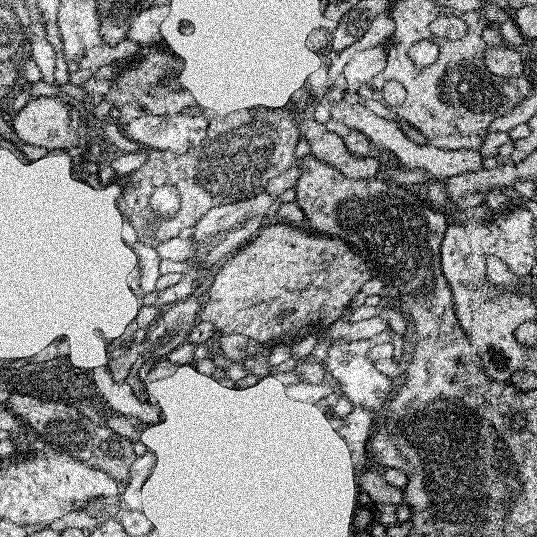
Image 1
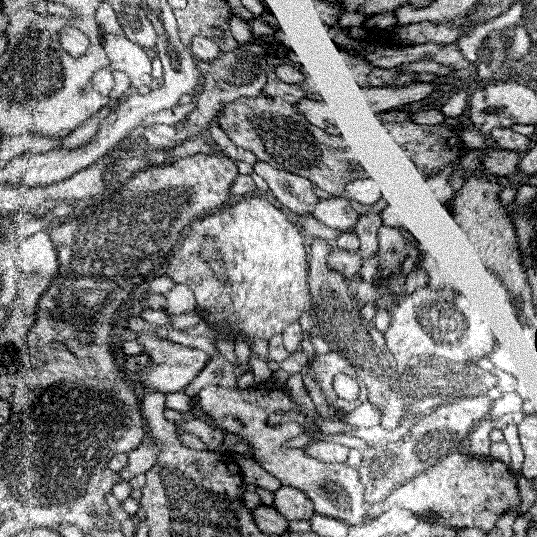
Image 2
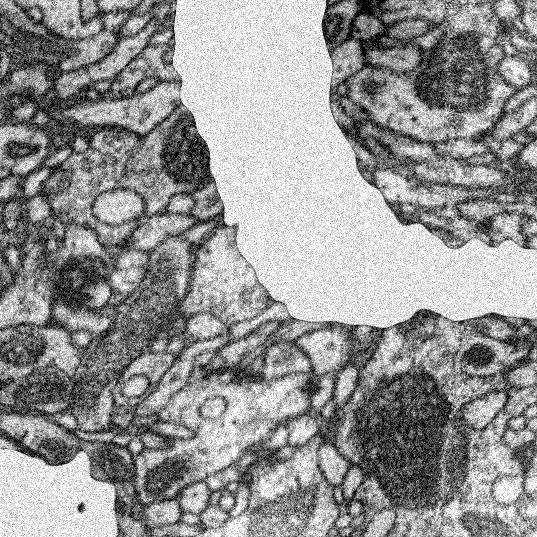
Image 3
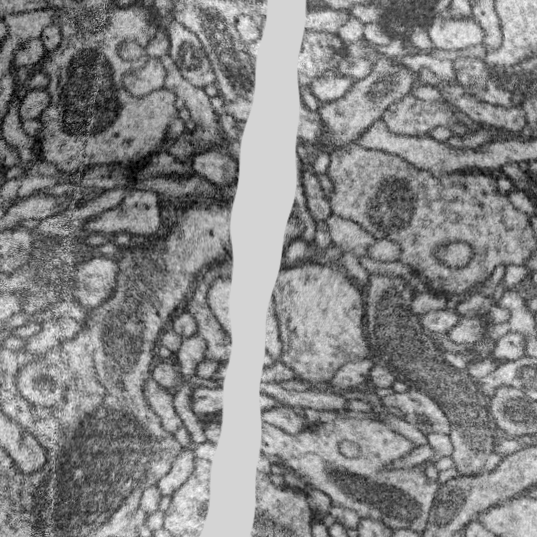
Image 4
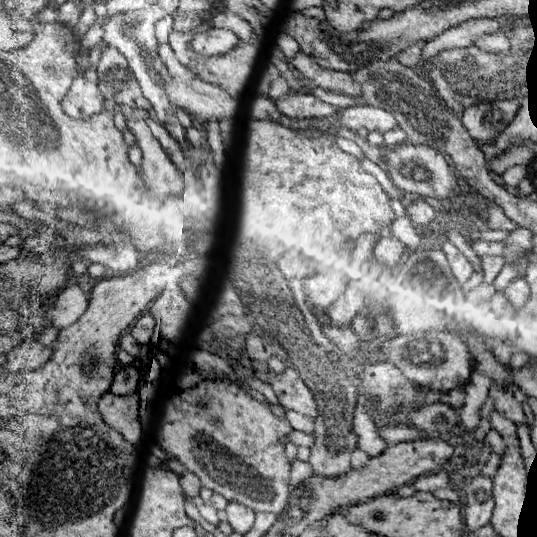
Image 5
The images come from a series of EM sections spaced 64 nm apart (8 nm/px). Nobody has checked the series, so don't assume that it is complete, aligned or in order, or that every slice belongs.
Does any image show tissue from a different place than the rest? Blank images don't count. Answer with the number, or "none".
none

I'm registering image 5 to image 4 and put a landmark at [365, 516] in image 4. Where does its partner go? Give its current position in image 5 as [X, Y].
[229, 497]

